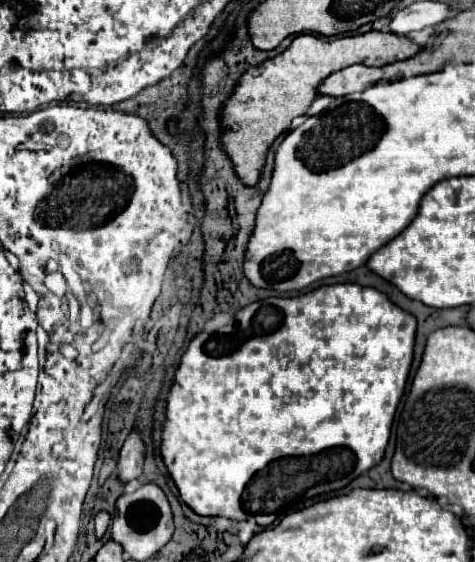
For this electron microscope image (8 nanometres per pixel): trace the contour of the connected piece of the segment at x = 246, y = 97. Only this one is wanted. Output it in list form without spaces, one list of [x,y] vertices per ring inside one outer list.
[[[373,30],[367,34],[345,38],[315,38],[309,34],[301,34],[291,42],[285,52],[247,70],[237,80],[237,86],[221,106],[219,118],[223,150],[229,156],[237,178],[245,186],[257,184],[269,146],[293,122],[293,118],[305,114],[305,110],[317,98],[317,86],[331,72],[343,70],[353,64],[385,66],[397,60],[407,60],[419,50],[421,46],[413,44],[405,36],[397,36],[391,32],[383,34]]]

